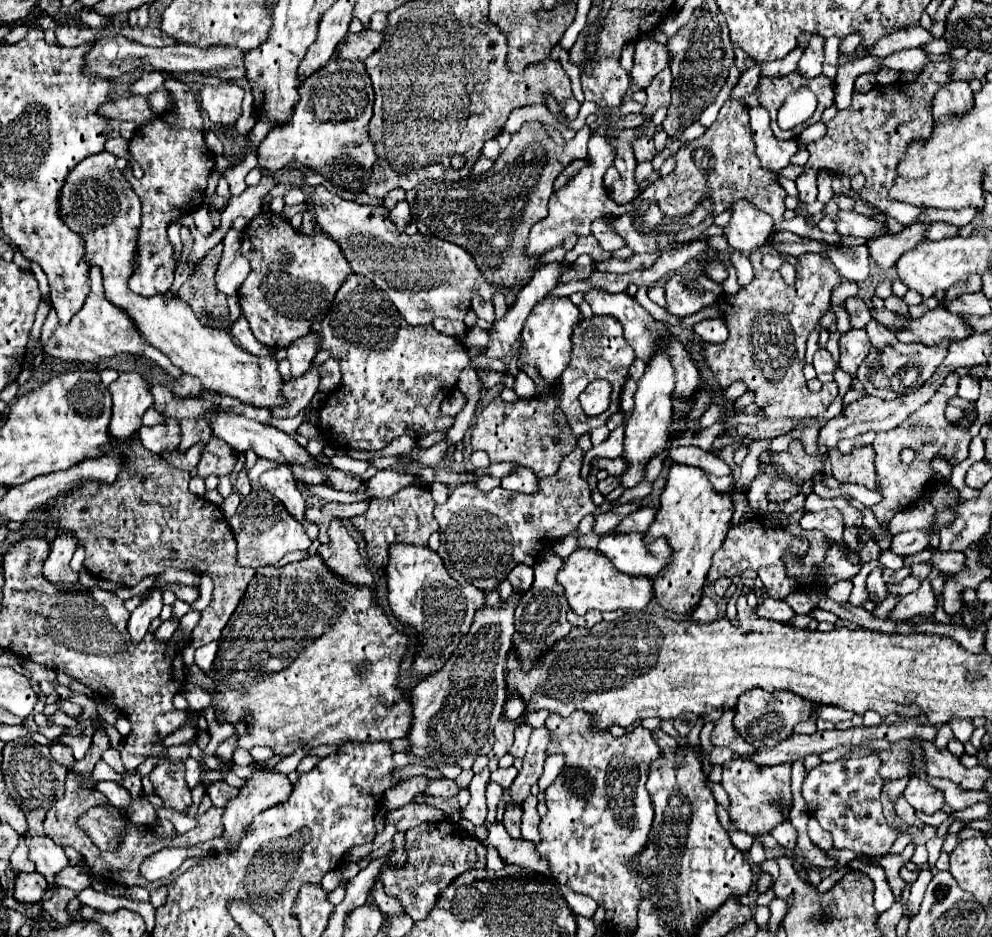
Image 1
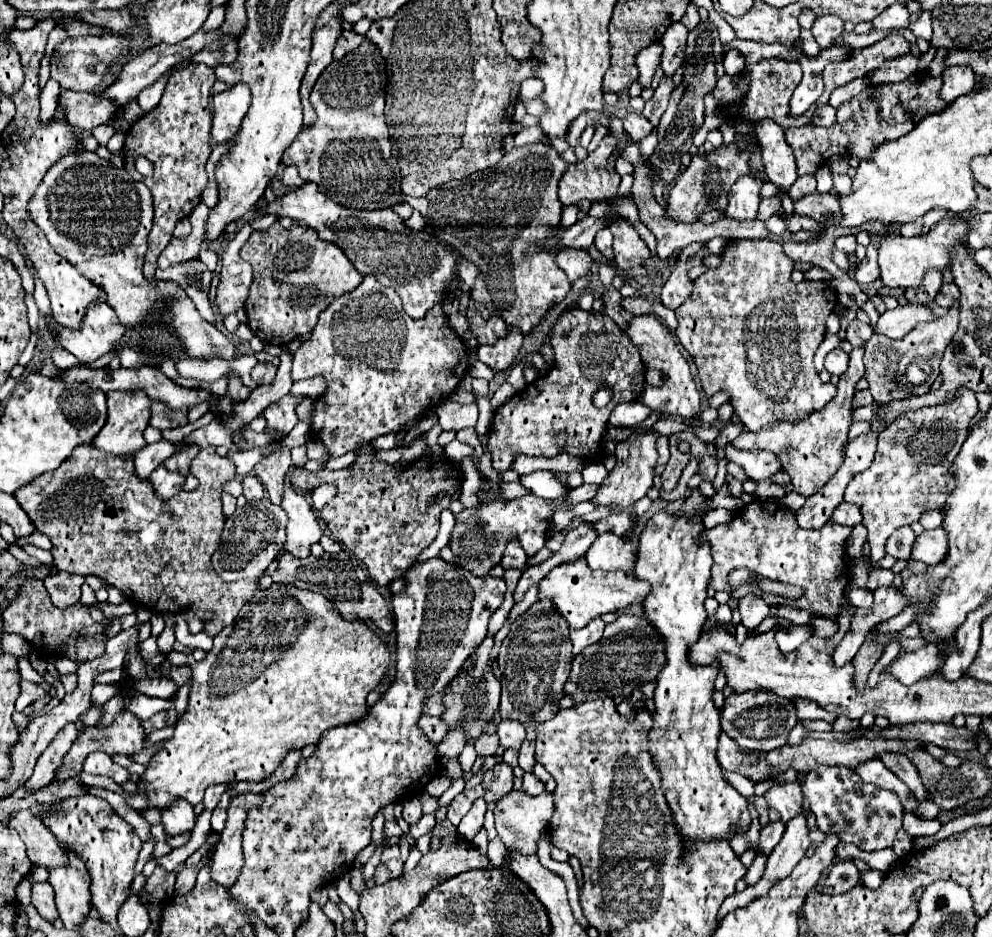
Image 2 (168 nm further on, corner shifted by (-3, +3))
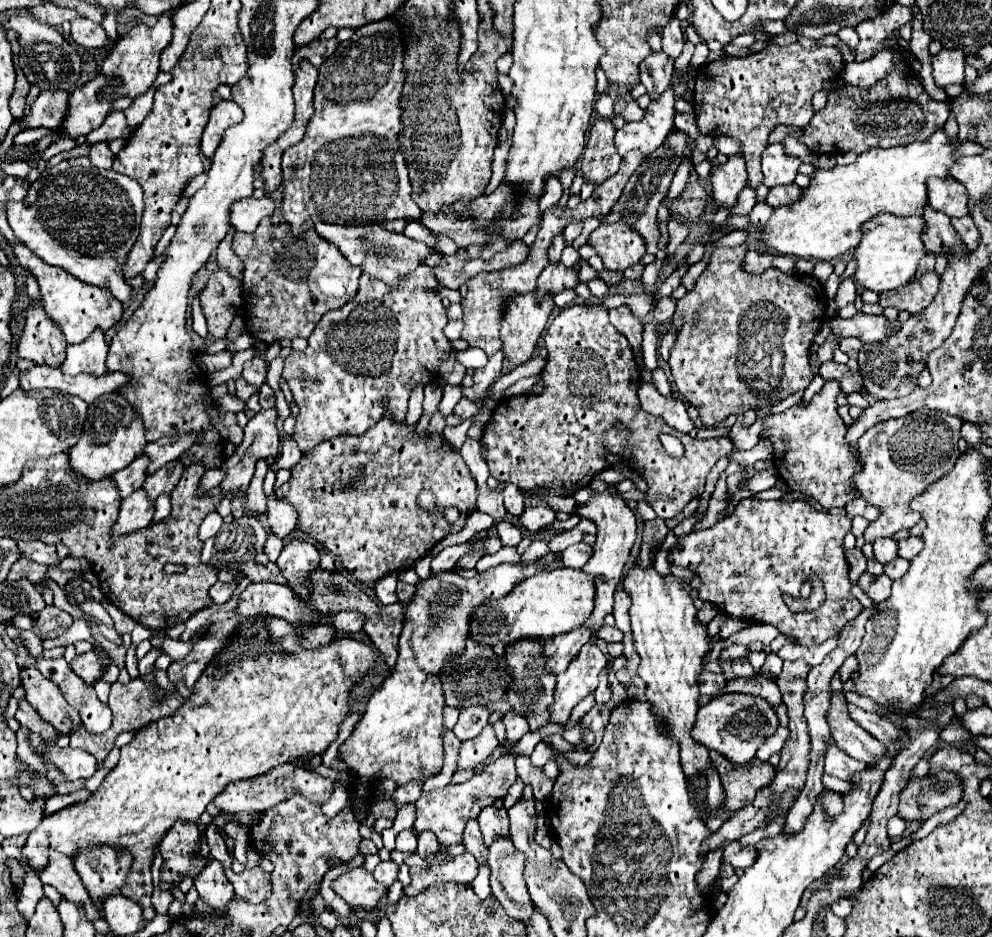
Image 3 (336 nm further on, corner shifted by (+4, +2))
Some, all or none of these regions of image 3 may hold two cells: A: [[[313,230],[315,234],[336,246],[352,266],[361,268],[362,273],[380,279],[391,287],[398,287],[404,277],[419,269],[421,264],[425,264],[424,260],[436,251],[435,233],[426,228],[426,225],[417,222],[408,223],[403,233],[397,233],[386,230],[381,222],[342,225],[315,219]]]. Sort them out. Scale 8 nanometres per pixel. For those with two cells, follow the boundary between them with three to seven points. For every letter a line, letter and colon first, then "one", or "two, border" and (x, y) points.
A: two, border (403, 233), (423, 241), (434, 249)

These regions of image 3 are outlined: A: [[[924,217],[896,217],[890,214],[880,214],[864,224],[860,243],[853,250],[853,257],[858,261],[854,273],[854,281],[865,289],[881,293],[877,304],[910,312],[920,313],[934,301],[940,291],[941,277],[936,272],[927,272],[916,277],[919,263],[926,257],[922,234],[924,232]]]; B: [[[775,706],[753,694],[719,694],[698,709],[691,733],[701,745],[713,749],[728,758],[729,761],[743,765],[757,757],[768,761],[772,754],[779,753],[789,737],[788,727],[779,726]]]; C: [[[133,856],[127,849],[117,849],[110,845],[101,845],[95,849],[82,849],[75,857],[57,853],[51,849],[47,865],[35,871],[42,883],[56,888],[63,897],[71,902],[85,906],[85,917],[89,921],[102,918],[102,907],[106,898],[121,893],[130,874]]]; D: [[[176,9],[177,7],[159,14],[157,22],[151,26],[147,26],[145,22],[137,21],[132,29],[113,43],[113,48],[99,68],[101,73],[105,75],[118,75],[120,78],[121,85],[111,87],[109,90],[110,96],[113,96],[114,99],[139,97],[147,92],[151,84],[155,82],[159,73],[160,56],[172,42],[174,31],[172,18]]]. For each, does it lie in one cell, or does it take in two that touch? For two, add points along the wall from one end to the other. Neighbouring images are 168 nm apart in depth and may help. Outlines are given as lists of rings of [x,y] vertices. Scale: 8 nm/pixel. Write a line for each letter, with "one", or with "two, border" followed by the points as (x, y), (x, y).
A: two, border (915, 277), (899, 288), (887, 289), (881, 293)
B: two, border (779, 726), (757, 748), (756, 756)
C: two, border (71, 857), (73, 869), (86, 888), (90, 900), (101, 908)
D: one

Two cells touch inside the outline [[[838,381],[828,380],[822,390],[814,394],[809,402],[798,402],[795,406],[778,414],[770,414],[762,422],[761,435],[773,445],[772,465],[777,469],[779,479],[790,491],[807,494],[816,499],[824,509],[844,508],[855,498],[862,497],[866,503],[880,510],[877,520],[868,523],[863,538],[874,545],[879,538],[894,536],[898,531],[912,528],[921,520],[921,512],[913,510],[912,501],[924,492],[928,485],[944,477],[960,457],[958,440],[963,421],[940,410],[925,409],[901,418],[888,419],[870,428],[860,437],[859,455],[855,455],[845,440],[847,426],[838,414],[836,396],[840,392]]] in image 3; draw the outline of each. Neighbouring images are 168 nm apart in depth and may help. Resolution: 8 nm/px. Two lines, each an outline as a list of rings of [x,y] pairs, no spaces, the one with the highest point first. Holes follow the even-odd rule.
[[[828,380],[822,390],[814,394],[809,402],[798,402],[795,406],[778,414],[770,414],[762,422],[761,435],[770,440],[773,445],[772,465],[777,469],[779,479],[783,481],[790,491],[807,494],[816,499],[824,509],[844,508],[848,503],[860,497],[858,489],[853,483],[854,473],[860,470],[859,455],[855,455],[845,440],[847,426],[838,414],[836,396],[840,392],[838,381]]]
[[[925,409],[875,424],[860,437],[860,470],[854,473],[853,483],[860,497],[880,510],[878,519],[866,527],[863,535],[866,543],[874,545],[875,540],[894,536],[921,520],[921,512],[914,511],[911,503],[955,466],[960,457],[958,440],[962,423],[960,418],[940,410]]]

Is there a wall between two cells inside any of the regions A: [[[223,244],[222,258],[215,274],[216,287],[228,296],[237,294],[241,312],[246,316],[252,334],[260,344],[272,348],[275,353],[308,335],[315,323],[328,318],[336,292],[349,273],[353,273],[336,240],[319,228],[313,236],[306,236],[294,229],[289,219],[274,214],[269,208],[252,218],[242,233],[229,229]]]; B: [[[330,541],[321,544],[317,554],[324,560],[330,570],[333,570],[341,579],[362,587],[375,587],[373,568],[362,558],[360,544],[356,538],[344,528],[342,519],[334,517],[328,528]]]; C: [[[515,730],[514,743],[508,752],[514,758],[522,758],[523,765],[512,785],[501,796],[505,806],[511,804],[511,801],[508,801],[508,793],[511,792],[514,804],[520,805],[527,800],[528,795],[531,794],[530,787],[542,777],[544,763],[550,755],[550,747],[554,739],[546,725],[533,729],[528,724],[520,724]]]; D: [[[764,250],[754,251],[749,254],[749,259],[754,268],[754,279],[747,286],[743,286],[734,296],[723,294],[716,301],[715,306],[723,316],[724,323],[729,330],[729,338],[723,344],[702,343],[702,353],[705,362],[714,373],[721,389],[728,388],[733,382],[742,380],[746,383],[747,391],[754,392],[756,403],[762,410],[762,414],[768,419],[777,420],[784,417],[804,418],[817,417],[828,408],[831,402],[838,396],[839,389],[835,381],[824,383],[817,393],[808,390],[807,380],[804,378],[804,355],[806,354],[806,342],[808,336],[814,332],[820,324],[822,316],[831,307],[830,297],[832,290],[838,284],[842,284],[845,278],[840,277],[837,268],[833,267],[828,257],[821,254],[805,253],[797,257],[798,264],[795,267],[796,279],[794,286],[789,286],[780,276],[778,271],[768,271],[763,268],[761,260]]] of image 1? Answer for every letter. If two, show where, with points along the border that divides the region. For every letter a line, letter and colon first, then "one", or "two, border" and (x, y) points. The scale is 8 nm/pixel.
A: two, border (241, 233), (239, 251), (247, 261), (249, 271), (237, 289), (237, 293)
B: one
C: two, border (533, 729), (529, 736), (527, 750), (523, 759)
D: one

